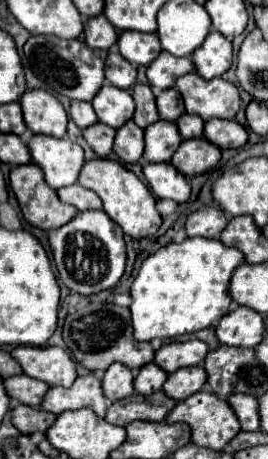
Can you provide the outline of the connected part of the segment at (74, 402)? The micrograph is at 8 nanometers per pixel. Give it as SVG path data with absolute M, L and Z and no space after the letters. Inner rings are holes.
M90 372L88 376L76 378L76 382L70 388L64 386L54 386L48 390L44 402L40 404L42 410L62 414L66 410L78 410L90 406L94 412L104 418L108 410L108 400L104 398L102 390L102 380L96 372Z

